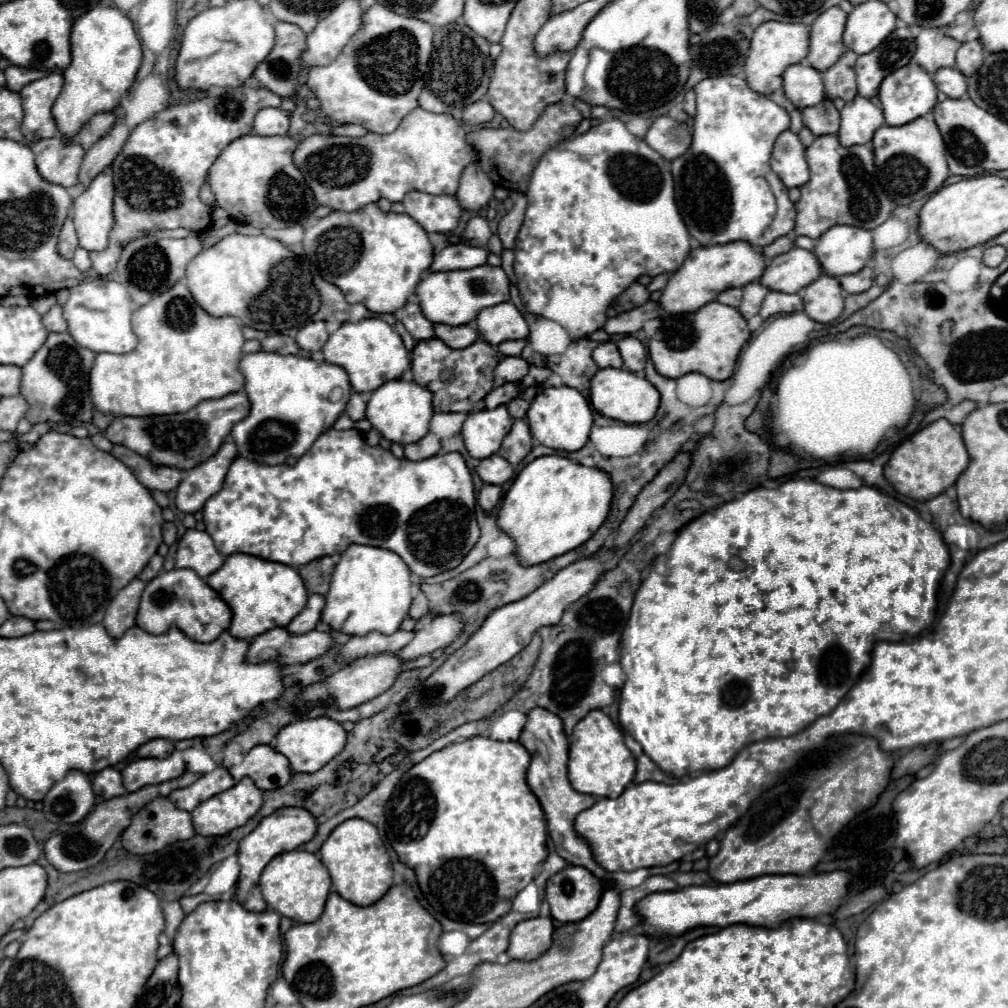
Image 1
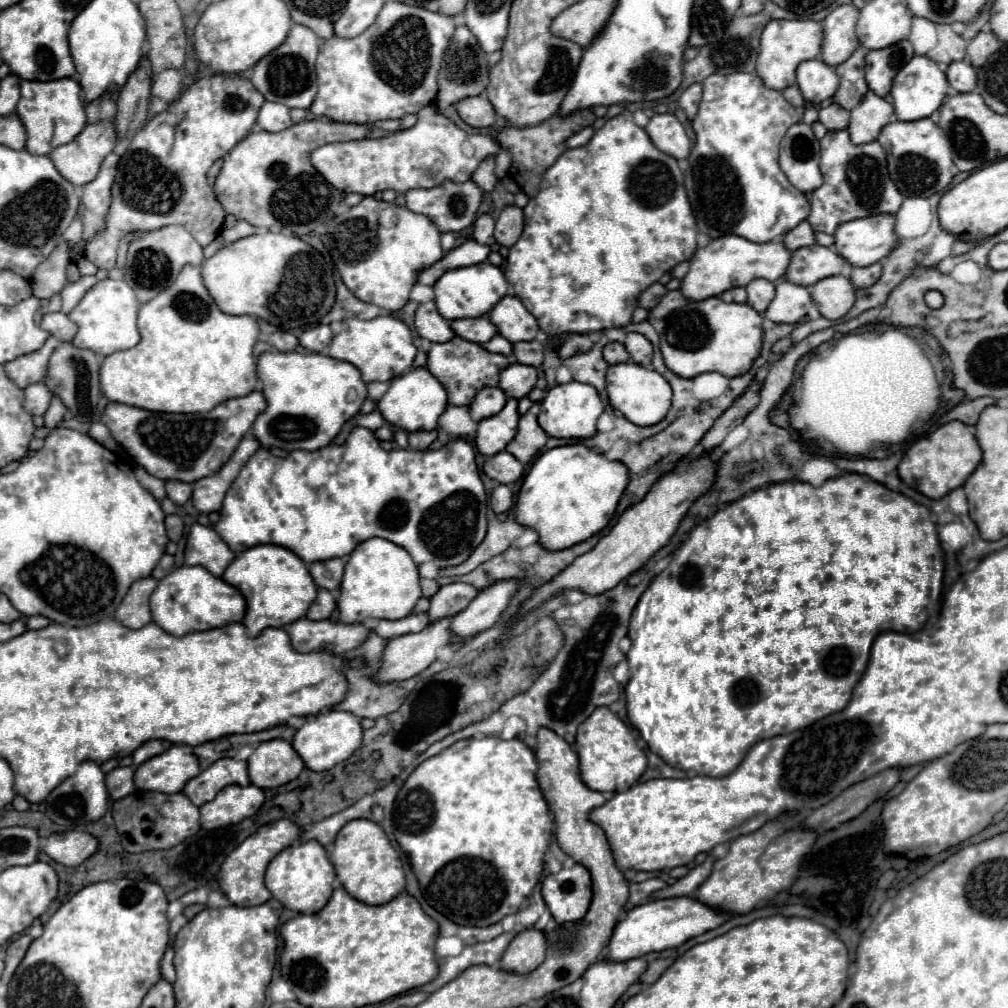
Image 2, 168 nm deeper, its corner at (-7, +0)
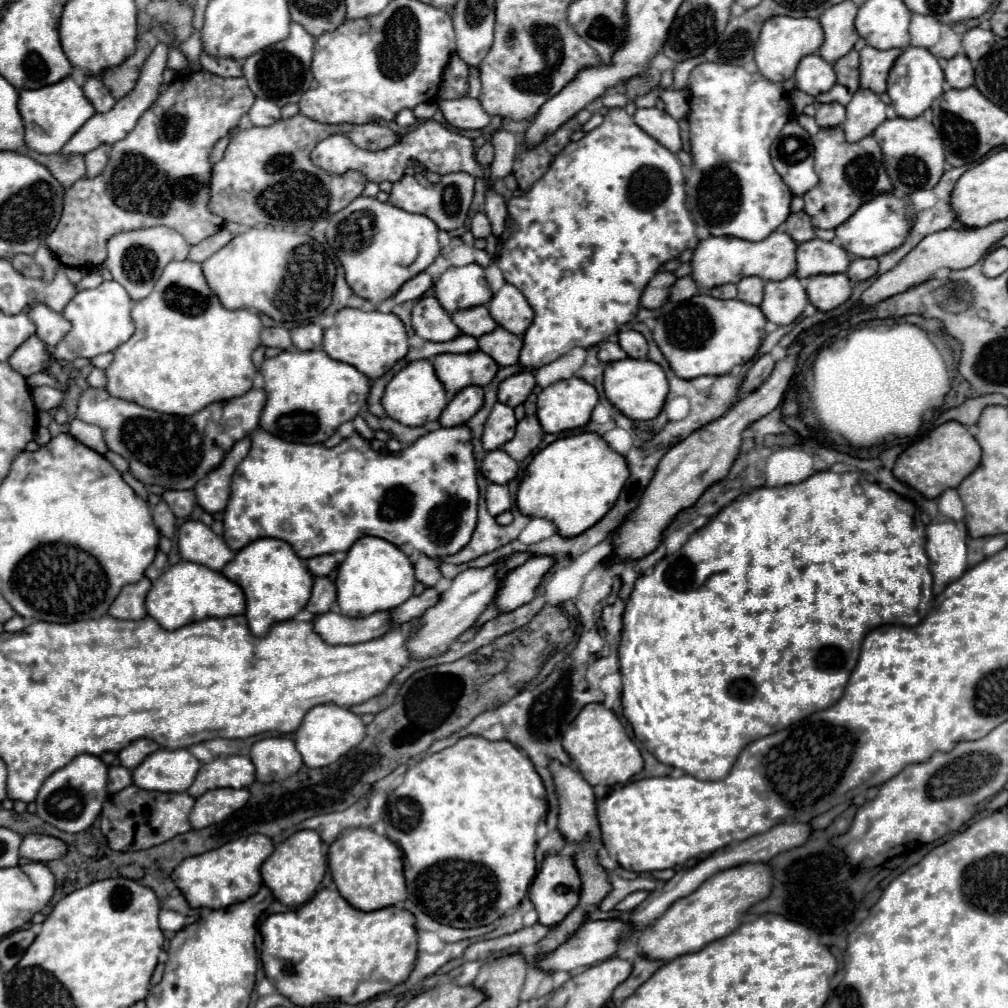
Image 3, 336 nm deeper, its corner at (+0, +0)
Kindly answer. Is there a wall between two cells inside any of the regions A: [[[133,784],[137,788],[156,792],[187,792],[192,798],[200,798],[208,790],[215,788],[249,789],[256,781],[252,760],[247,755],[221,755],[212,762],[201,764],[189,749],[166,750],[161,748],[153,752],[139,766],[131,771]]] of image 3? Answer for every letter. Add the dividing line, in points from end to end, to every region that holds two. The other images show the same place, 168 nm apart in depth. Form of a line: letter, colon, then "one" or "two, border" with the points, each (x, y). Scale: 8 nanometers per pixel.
A: two, border (201, 764), (194, 778), (187, 791)

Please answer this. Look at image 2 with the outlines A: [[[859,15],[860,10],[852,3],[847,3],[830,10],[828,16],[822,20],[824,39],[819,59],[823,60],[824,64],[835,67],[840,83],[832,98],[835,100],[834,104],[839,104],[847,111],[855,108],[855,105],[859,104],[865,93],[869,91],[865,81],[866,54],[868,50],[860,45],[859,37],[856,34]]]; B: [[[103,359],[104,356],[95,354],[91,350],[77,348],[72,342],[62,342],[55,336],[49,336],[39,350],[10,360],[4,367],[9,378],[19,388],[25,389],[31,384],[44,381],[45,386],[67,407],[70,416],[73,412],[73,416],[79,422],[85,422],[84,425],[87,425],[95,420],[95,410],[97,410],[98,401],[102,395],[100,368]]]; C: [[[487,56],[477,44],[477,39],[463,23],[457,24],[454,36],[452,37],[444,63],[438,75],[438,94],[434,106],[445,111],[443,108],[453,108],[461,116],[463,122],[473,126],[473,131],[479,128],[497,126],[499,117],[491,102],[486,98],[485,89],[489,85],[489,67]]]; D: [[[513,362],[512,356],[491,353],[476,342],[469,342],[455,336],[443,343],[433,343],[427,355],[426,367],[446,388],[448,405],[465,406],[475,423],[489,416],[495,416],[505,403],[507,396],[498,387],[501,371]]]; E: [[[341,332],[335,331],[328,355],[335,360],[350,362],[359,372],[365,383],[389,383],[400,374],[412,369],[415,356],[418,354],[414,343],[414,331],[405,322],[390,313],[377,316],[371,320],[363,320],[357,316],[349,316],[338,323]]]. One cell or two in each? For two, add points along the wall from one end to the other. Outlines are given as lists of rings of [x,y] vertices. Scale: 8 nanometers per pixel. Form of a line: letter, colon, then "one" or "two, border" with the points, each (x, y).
A: two, border (860, 46), (847, 59), (835, 67)
B: two, border (61, 341), (51, 353), (44, 380)
C: two, border (484, 94), (463, 98), (453, 107)
D: two, border (497, 387), (483, 387), (469, 402), (468, 406)
E: one

